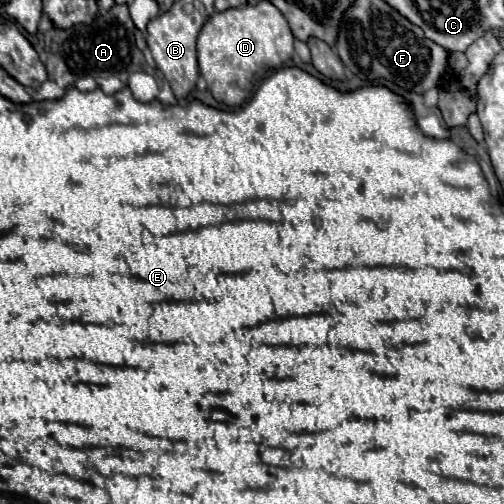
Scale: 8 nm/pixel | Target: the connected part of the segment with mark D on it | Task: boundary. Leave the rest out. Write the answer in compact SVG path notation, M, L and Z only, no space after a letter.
M260 1L258 5L244 5L242 9L228 9L222 13L214 13L208 23L202 27L198 35L198 65L200 73L208 83L208 91L214 89L214 99L226 107L242 105L258 85L258 81L272 69L282 67L294 55L294 35L288 27L284 15L268 1Z

